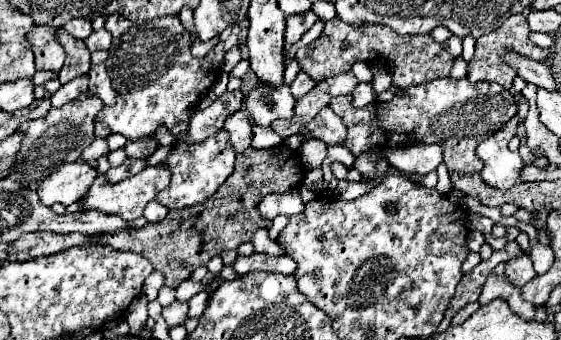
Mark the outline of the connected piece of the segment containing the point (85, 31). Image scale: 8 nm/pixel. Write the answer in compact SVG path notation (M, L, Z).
M71 19L67 25L63 25L73 37L77 39L85 39L89 37L89 33L93 33L93 27L91 27L91 21L89 19Z

